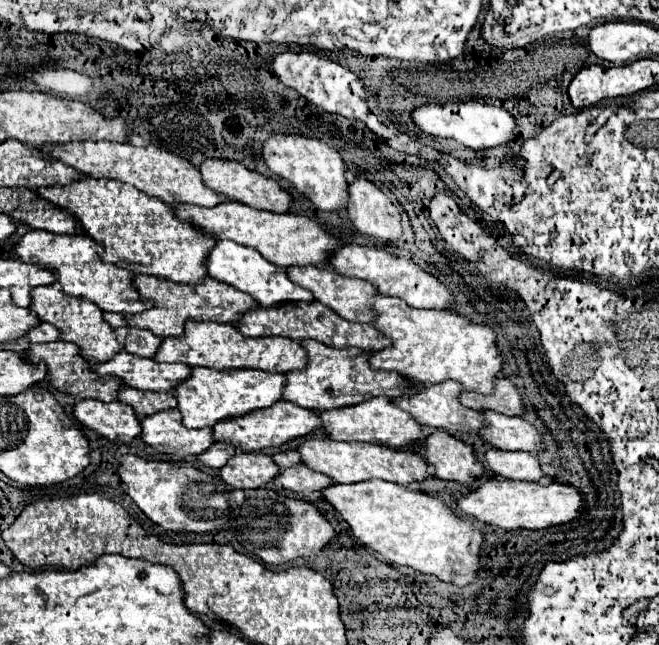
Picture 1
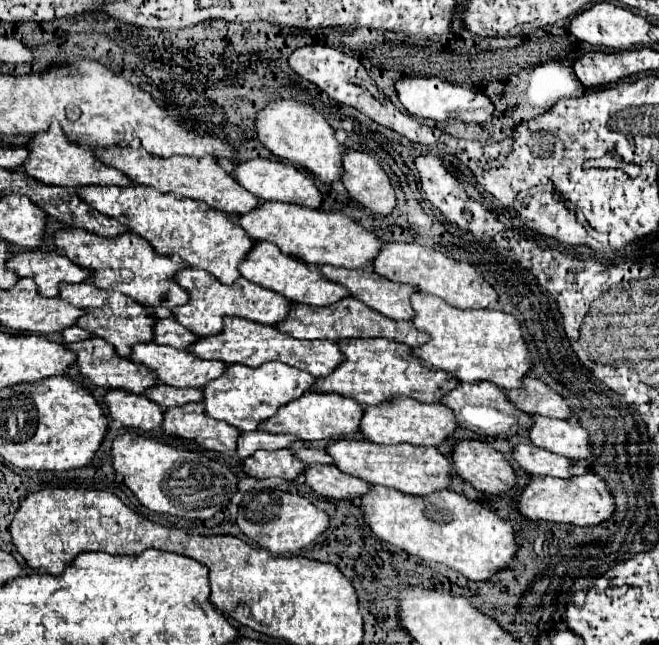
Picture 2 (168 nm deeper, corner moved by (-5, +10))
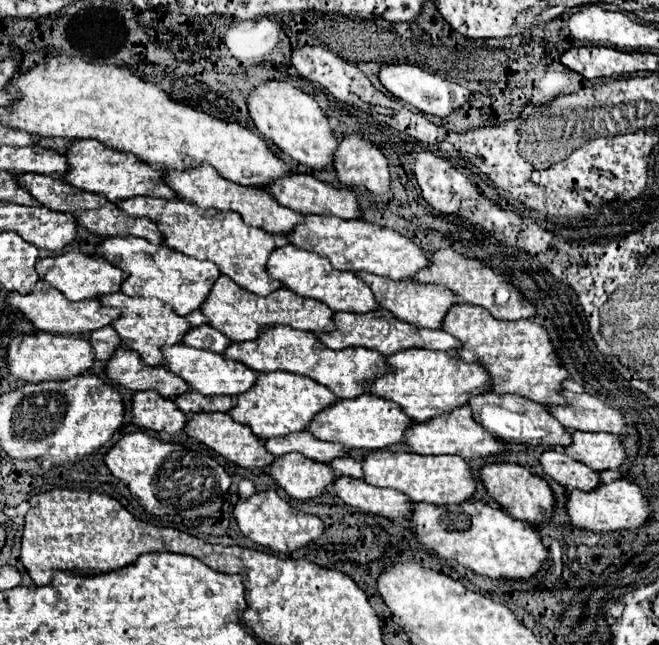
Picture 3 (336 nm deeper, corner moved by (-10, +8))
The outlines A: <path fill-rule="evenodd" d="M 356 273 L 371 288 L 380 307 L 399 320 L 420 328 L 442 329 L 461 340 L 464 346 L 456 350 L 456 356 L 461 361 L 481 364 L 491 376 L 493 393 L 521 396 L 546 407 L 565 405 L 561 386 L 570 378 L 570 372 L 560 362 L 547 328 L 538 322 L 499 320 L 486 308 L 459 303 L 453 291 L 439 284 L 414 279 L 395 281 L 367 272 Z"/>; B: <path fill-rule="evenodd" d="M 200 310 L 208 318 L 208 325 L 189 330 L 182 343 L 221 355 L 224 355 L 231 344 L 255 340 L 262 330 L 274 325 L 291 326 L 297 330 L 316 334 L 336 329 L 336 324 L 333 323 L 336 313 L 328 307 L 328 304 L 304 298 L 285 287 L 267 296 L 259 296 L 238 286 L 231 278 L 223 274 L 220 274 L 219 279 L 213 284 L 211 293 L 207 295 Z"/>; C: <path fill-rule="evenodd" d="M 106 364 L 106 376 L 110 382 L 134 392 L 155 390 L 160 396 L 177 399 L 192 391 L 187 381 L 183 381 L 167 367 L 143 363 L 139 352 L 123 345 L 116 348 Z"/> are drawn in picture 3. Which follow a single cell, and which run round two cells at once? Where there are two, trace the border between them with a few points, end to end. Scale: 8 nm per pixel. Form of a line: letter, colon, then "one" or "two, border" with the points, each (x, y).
A: two, border (460, 303), (457, 303), (443, 317), (442, 328)
B: two, border (208, 325), (210, 324), (233, 342)
C: one

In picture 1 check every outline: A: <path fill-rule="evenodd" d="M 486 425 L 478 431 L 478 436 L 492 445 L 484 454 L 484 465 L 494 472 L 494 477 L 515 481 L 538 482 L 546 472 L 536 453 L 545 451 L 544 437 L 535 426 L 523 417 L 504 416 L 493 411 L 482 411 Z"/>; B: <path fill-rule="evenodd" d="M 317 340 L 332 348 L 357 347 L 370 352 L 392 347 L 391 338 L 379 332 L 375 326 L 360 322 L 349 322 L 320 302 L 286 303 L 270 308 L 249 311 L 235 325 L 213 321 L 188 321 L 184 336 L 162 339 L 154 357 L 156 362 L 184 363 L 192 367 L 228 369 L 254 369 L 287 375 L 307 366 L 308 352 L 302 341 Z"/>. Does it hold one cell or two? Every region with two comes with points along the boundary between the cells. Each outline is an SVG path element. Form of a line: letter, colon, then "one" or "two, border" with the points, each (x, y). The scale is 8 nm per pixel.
A: two, border (492, 447), (496, 446), (500, 449), (535, 453)
B: two, border (235, 325), (245, 336), (284, 336), (301, 341)

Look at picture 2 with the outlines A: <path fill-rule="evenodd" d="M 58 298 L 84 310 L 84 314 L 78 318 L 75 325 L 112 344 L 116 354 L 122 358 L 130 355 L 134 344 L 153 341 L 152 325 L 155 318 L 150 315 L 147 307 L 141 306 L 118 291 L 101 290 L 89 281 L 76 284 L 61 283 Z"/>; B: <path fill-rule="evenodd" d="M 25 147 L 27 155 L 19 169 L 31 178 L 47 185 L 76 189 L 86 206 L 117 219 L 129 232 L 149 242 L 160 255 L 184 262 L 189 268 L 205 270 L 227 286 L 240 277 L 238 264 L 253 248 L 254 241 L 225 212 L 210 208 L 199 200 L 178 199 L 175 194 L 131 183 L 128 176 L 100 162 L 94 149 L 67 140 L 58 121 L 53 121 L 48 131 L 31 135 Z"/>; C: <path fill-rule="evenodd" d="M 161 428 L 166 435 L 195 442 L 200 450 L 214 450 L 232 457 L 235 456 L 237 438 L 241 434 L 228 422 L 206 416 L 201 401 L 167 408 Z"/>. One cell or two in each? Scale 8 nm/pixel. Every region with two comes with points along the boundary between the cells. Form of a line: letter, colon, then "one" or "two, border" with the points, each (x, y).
A: one
B: two, border (131, 183), (127, 185), (89, 184), (78, 185), (74, 188)
C: one

